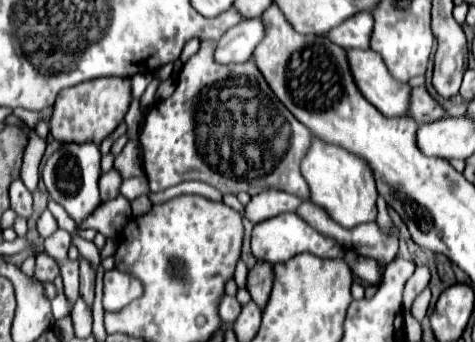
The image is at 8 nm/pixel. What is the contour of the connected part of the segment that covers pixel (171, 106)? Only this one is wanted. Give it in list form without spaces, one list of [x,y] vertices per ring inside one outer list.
[[[201,42],[201,50],[183,66],[173,96],[155,102],[145,116],[141,142],[143,166],[147,170],[151,192],[161,192],[185,180],[201,180],[215,186],[223,194],[237,194],[241,190],[249,192],[251,184],[251,196],[267,188],[275,188],[303,196],[303,200],[309,202],[309,186],[301,176],[299,166],[307,154],[307,148],[311,146],[313,134],[301,122],[297,122],[295,116],[291,116],[289,110],[275,98],[251,60],[249,64],[221,66],[213,60],[213,50],[215,42]]]

